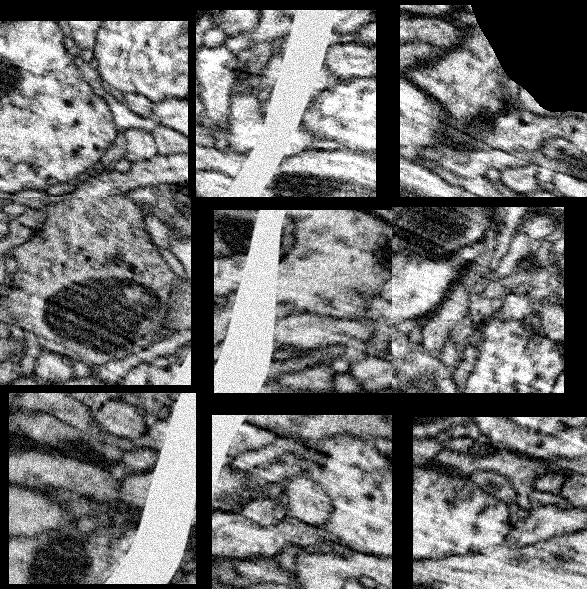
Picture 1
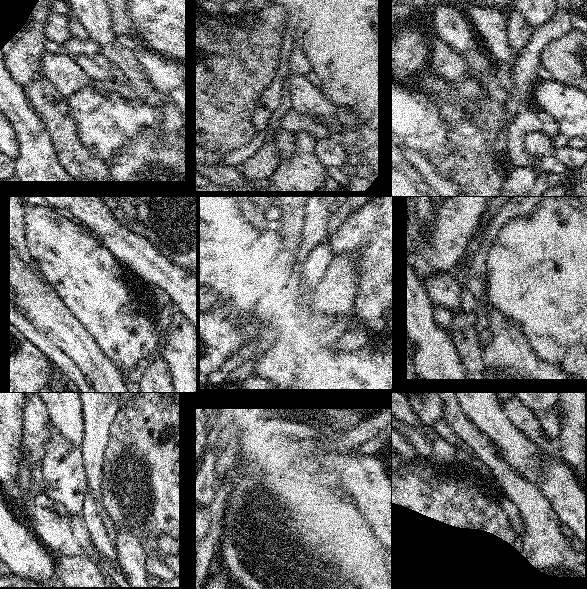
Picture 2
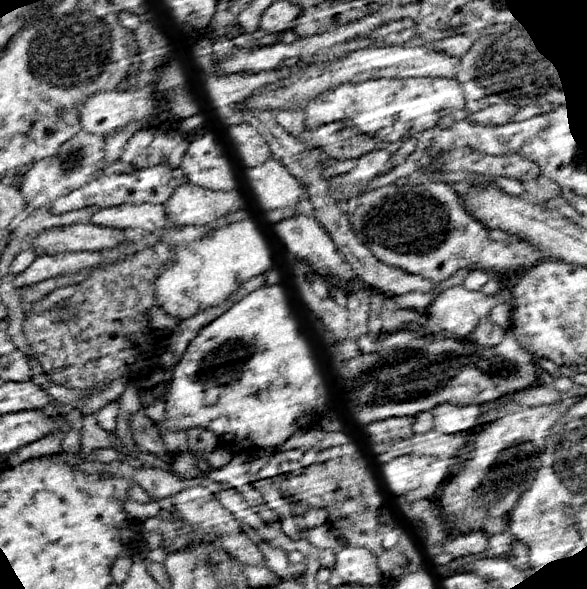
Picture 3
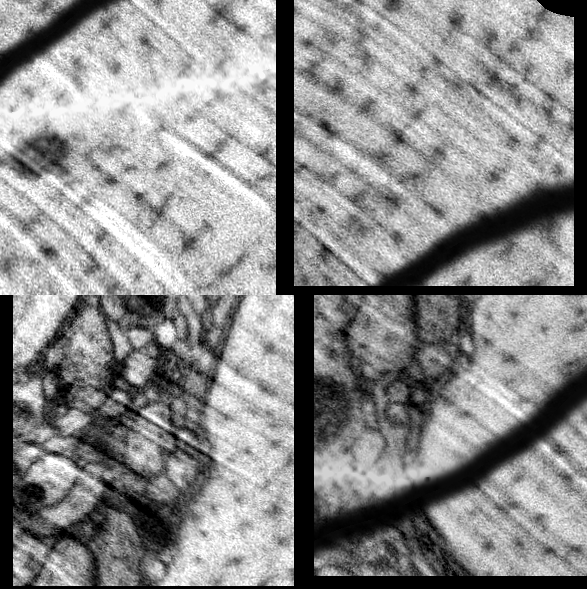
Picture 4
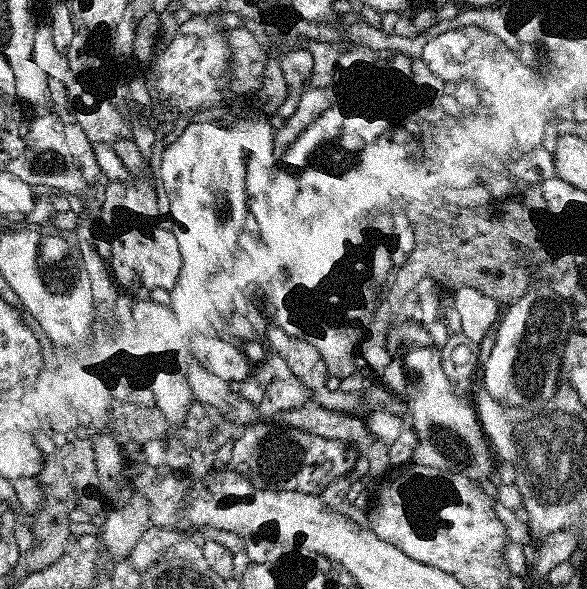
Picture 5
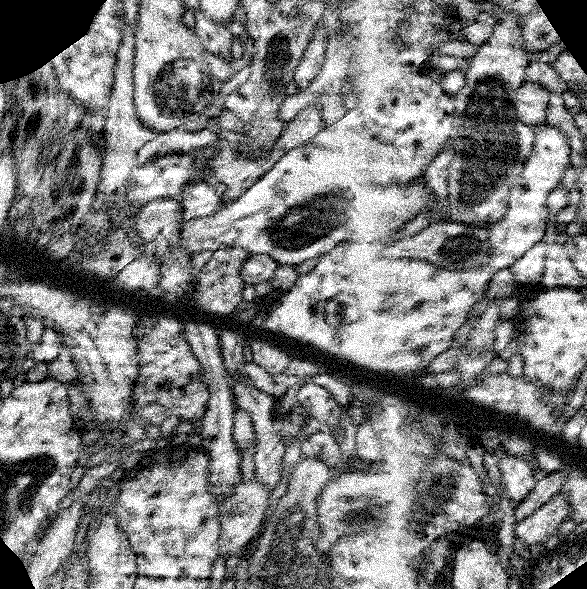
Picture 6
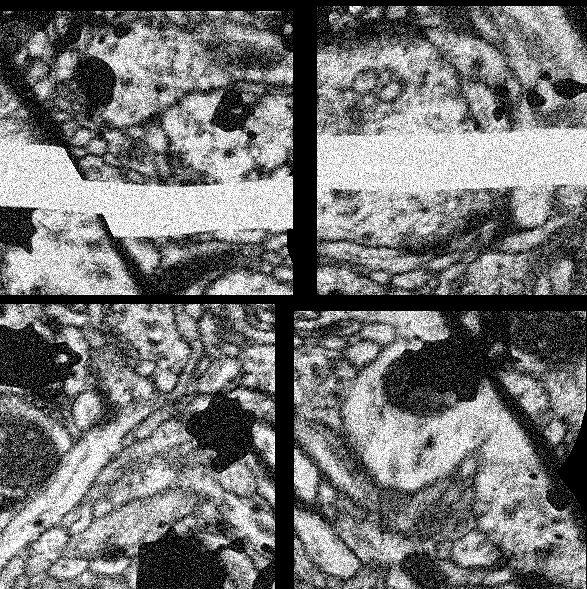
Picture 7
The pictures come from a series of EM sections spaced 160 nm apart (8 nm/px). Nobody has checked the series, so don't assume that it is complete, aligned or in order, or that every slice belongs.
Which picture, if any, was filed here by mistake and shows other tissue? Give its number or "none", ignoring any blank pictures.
4

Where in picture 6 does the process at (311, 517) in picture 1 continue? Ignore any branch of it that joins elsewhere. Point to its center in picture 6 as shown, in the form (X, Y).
(160, 219)

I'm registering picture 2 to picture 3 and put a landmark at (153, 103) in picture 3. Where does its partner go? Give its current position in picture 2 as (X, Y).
(577, 511)

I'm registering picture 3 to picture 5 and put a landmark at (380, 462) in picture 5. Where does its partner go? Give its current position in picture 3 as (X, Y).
(485, 301)

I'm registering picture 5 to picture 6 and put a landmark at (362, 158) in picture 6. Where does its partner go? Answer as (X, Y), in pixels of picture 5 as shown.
(206, 101)

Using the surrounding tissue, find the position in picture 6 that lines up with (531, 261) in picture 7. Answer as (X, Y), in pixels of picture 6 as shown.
(224, 379)

